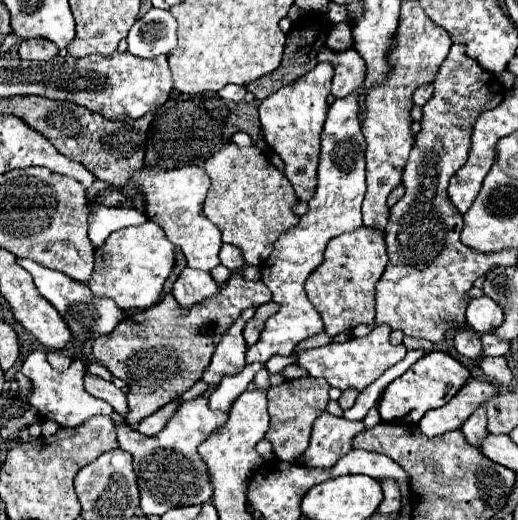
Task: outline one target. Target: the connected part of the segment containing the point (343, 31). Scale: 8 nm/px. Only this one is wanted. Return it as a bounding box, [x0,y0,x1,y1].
[326,23,352,51]

